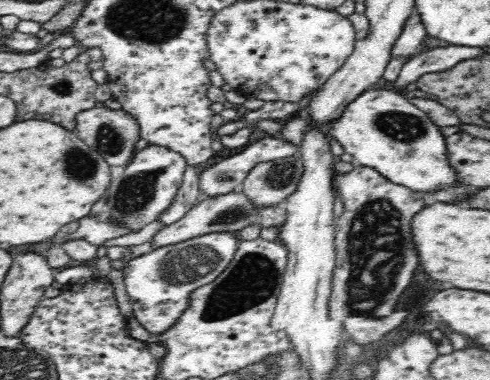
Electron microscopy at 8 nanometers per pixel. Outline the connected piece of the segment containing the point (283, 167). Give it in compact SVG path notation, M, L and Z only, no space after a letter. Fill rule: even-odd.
M297 155L263 161L253 165L240 189L258 207L284 204L303 172L304 163Z

